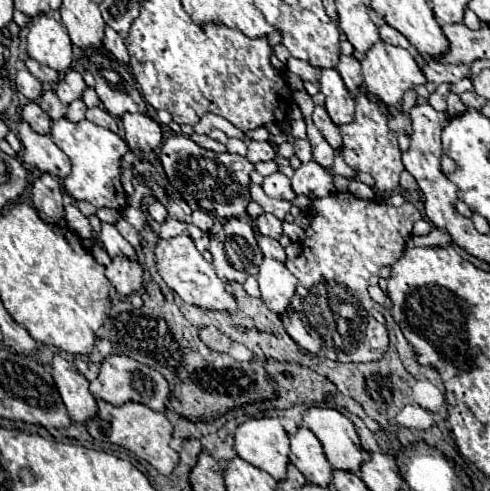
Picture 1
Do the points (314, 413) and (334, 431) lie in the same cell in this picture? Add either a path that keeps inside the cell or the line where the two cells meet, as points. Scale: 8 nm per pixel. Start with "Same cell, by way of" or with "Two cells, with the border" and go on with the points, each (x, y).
Same cell, by way of (325, 421)

